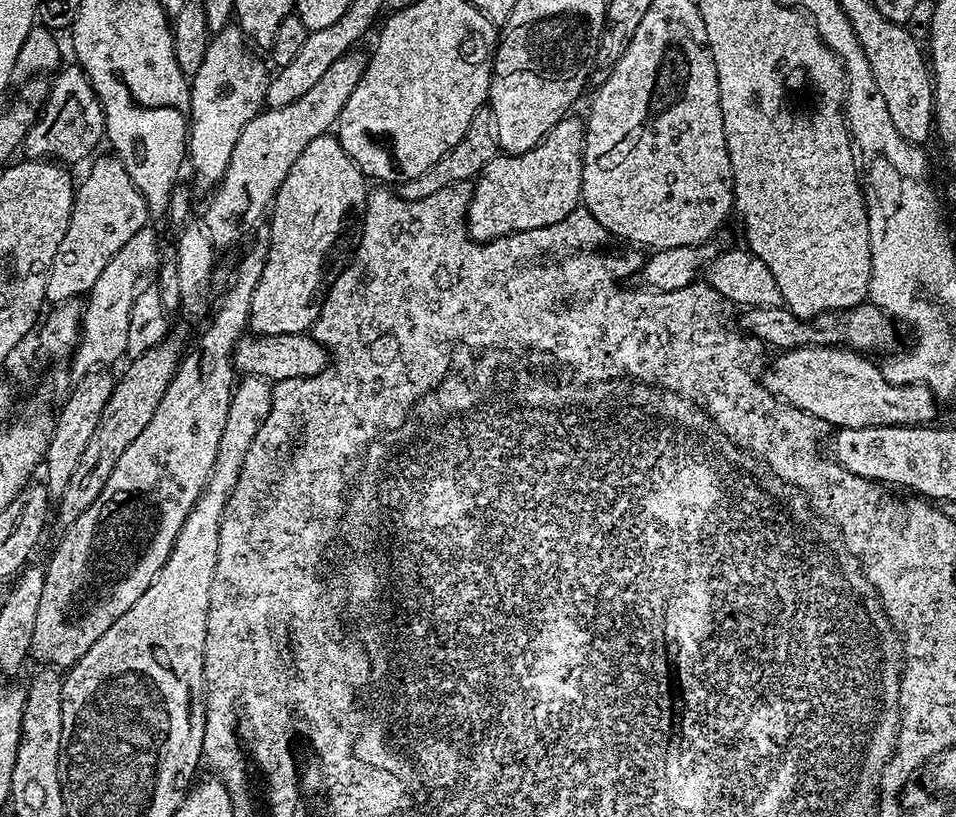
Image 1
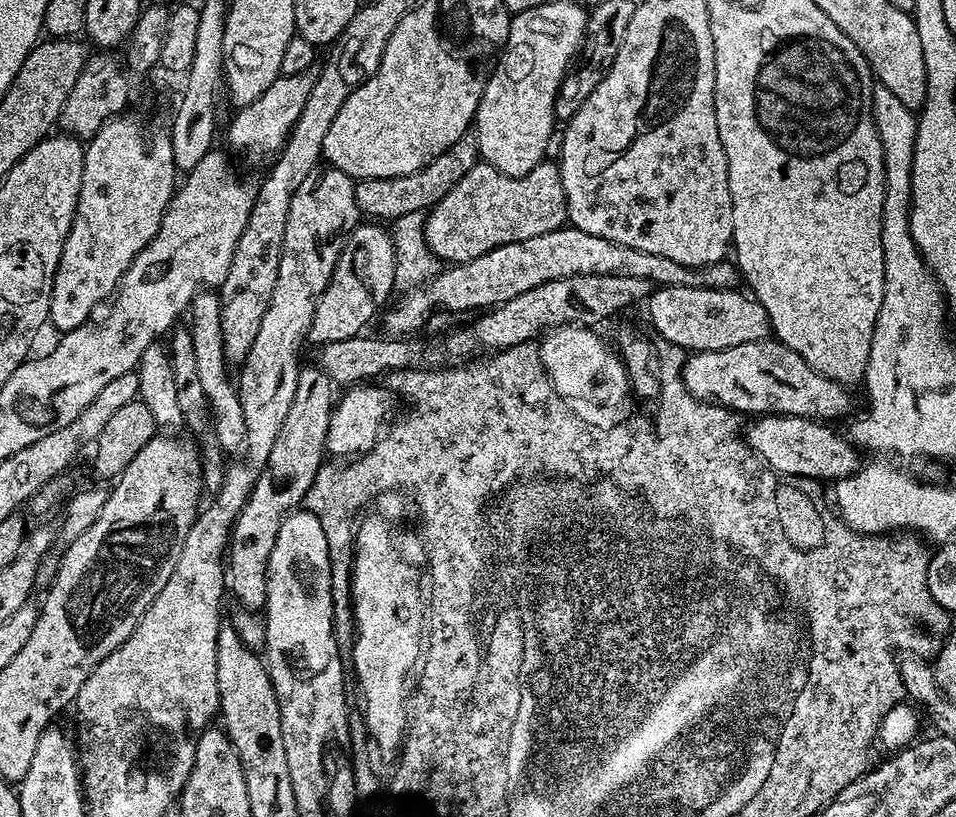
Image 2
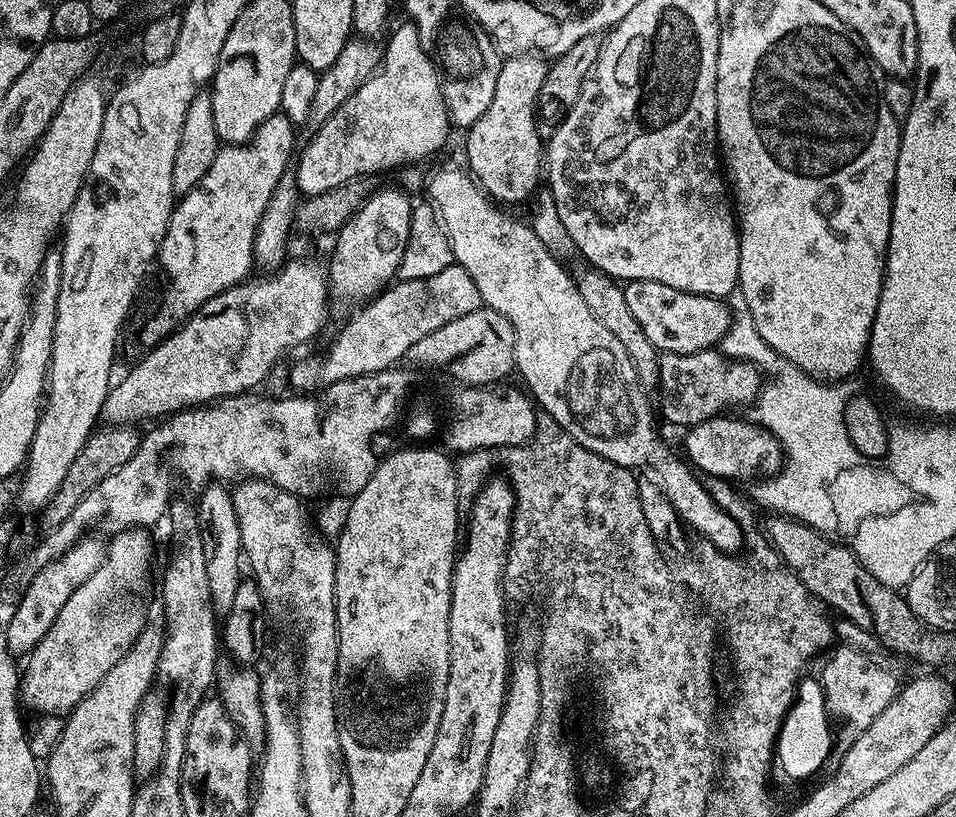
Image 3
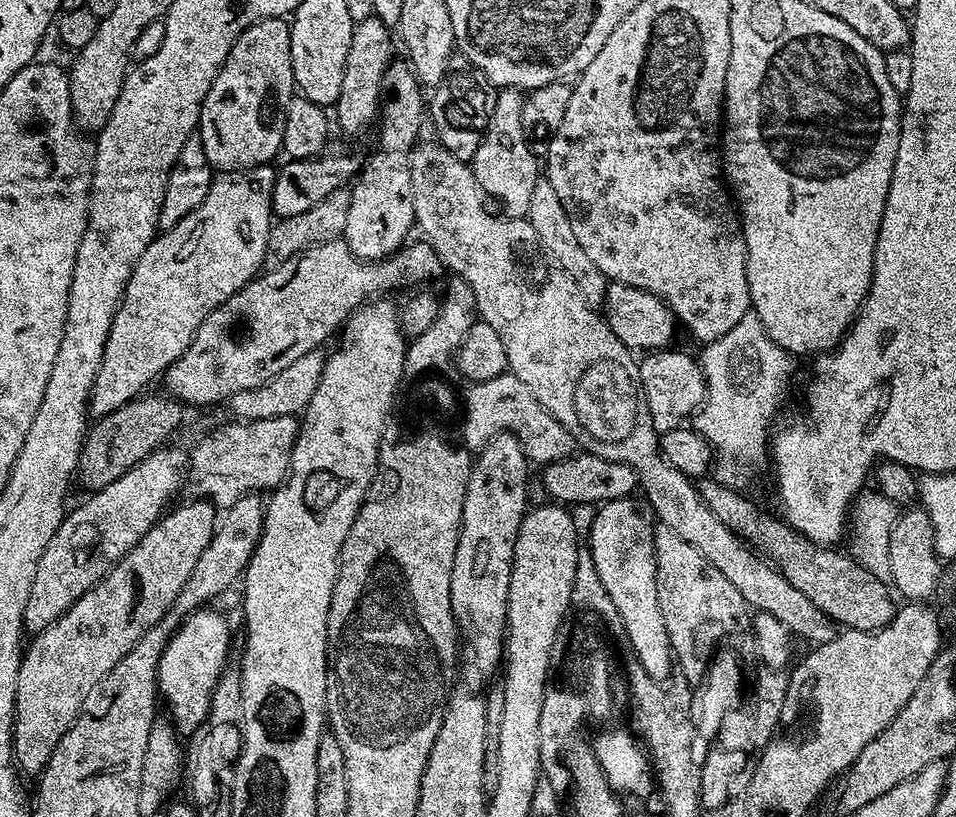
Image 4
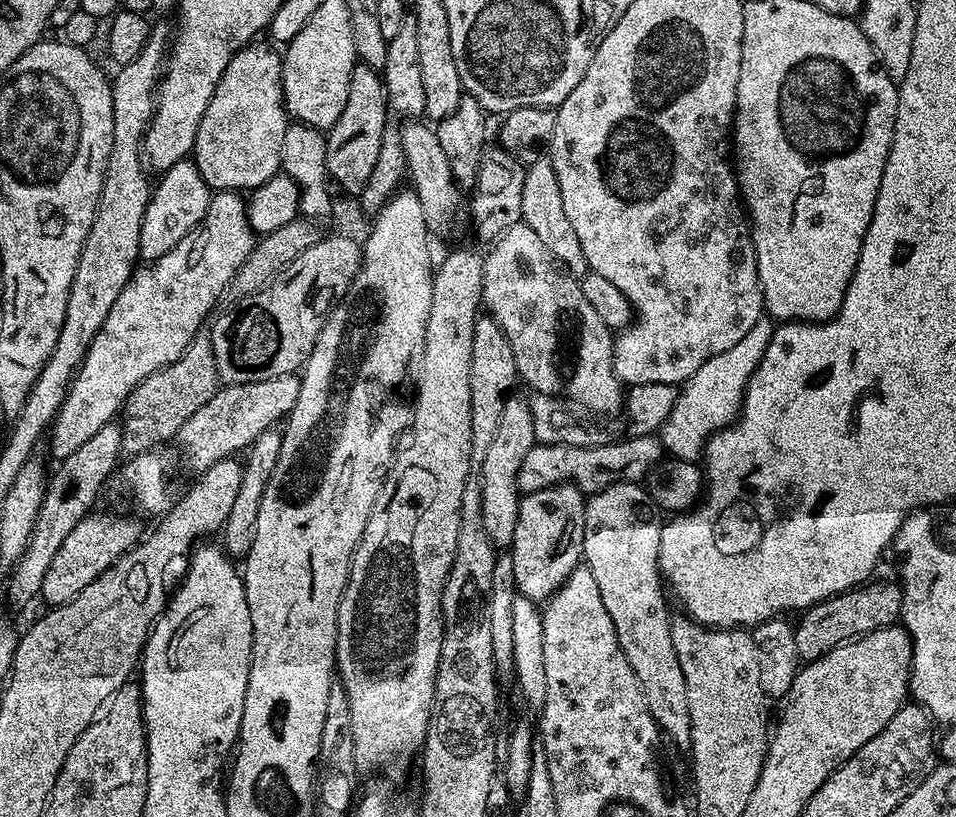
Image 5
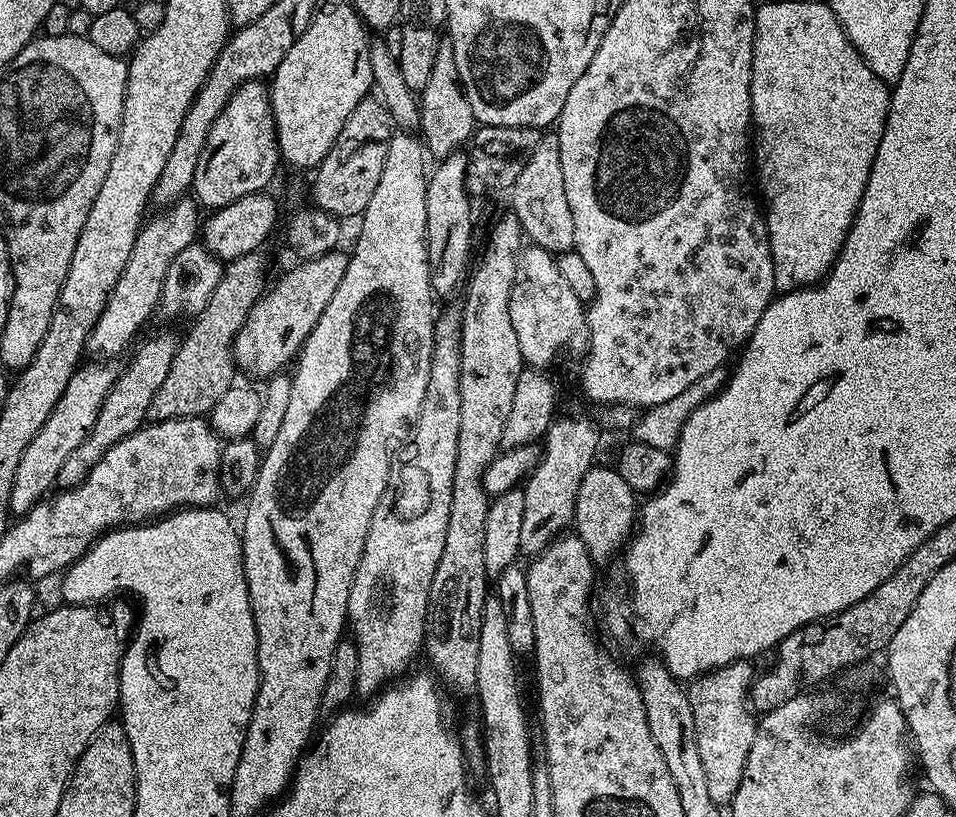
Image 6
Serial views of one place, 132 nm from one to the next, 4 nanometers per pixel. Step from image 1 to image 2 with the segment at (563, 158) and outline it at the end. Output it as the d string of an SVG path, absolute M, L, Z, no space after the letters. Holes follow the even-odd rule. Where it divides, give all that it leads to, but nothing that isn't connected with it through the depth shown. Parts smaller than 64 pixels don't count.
M477 162L433 208L429 208L424 217L424 240L428 243L428 251L437 261L445 260L451 266L470 262L496 247L507 243L522 242L523 239L537 237L565 227L568 218L566 206L566 190L562 190L559 163L542 162L530 170L525 176L507 176L494 166Z

